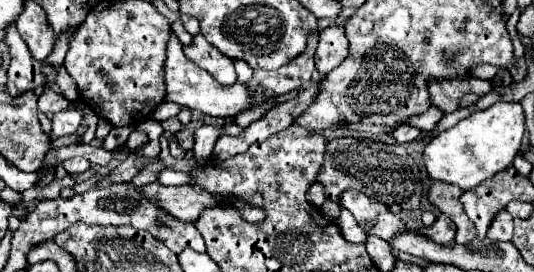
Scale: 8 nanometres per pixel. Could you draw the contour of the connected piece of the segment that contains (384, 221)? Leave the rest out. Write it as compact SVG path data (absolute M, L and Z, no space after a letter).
M385 212L385 214L377 216L377 220L375 220L373 228L369 228L369 230L367 230L367 234L373 234L373 236L383 238L383 240L391 240L393 236L401 234L403 230L407 230L405 222L403 222L403 220L399 220L395 214Z

